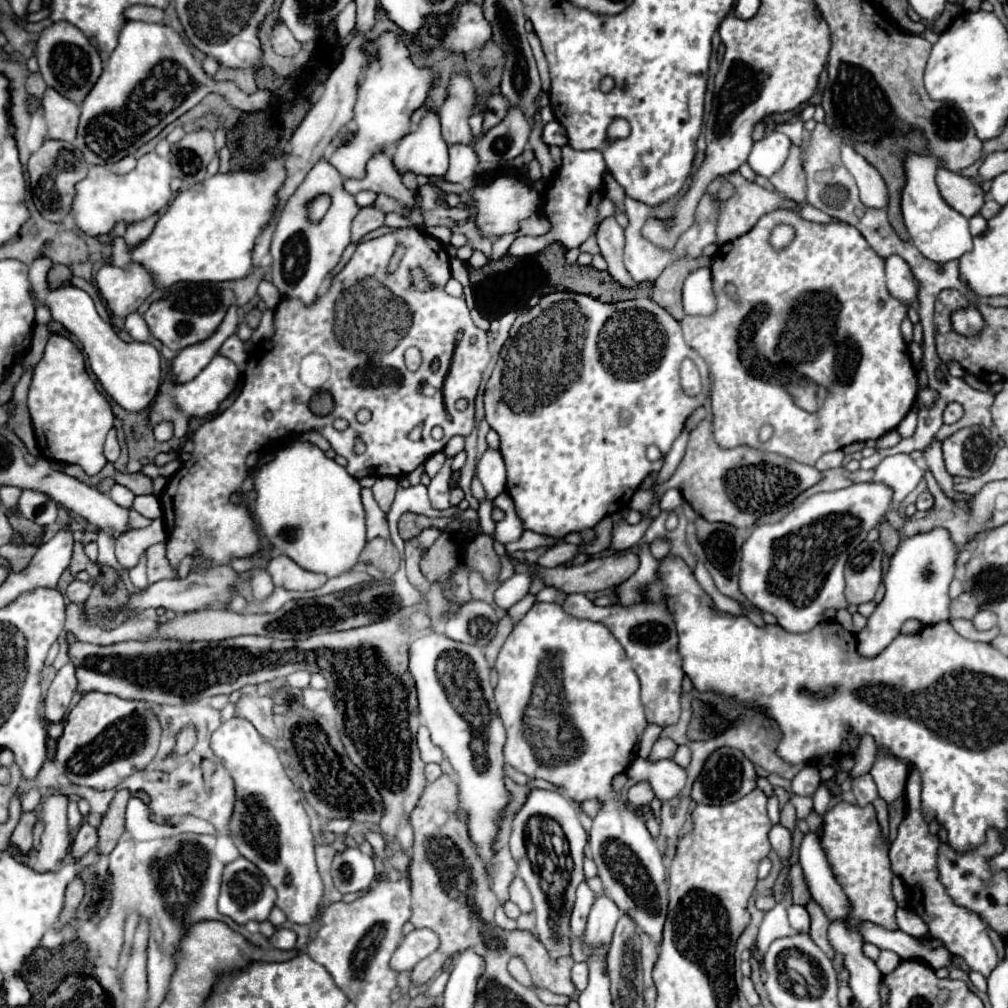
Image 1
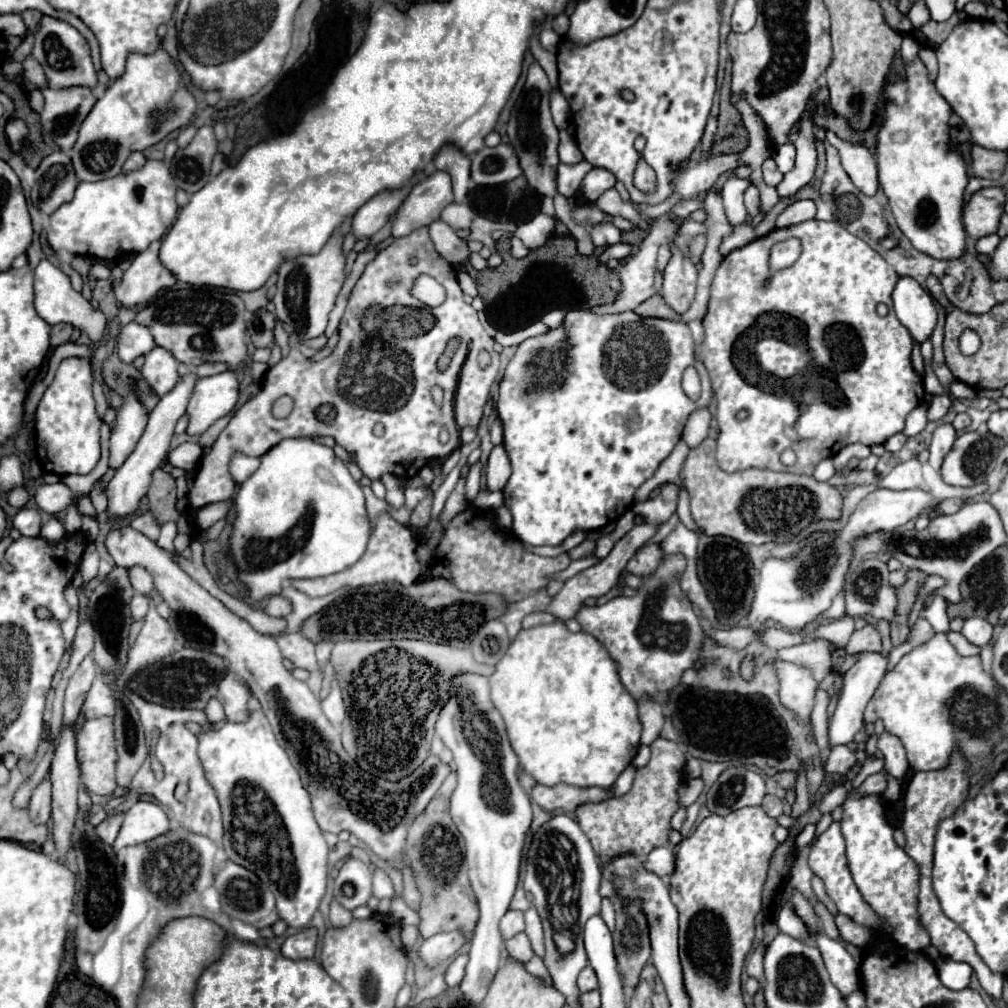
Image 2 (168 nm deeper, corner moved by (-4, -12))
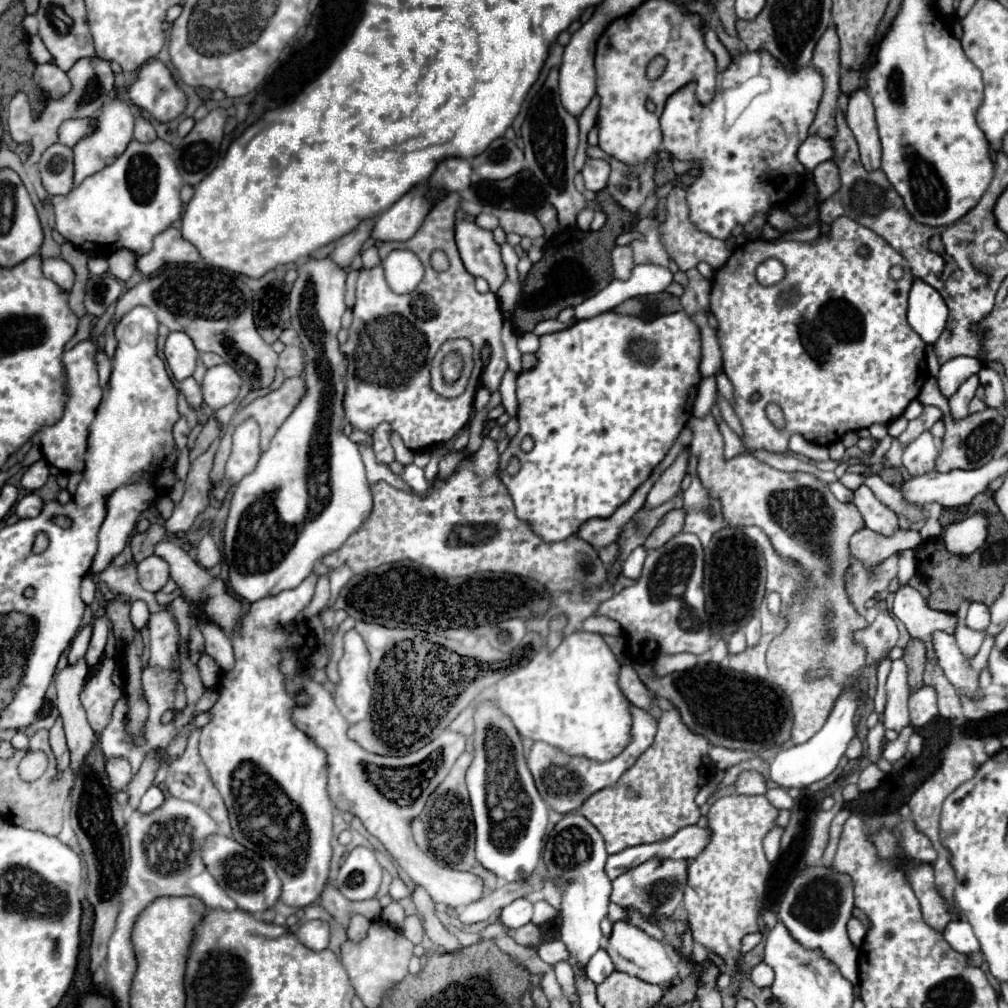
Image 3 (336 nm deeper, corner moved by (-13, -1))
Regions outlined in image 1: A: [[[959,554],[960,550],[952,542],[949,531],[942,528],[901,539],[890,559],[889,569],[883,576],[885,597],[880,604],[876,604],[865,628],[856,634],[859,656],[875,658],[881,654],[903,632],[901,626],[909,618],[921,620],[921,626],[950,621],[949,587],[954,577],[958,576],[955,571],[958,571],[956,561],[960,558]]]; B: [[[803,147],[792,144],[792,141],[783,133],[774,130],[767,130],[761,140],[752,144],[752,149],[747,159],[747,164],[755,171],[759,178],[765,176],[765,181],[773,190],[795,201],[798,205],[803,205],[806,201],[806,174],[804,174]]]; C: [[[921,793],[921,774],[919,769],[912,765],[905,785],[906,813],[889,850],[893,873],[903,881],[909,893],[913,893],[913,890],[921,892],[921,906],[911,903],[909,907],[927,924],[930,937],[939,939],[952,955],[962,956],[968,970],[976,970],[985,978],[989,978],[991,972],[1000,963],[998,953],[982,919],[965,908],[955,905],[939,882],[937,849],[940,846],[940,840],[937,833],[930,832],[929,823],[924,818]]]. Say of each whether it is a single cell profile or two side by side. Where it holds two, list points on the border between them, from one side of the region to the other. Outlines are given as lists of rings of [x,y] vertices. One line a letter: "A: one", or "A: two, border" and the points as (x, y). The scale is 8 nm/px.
A: one
B: two, border (792, 144), (780, 168), (767, 180)
C: one

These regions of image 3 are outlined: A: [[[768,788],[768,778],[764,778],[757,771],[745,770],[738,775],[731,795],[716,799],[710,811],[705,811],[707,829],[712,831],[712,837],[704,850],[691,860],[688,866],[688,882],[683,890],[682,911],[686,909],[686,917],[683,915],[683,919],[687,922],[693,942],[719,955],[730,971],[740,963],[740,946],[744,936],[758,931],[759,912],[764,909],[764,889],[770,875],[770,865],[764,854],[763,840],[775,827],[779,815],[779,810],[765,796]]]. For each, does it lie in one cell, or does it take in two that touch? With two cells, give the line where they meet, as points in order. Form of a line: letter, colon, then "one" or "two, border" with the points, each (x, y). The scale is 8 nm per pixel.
A: two, border (732, 792), (746, 795), (764, 794)

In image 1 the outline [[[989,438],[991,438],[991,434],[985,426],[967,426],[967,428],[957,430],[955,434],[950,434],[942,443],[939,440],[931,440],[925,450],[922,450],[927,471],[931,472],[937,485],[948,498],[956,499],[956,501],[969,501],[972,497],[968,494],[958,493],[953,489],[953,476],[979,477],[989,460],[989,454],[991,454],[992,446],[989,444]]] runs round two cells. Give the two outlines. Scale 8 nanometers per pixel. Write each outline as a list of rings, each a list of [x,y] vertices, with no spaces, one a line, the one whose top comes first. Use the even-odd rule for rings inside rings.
[[[967,426],[942,441],[945,469],[951,476],[976,478],[983,472],[989,454],[989,430],[985,426]]]
[[[931,440],[931,443],[928,444],[925,450],[922,450],[922,453],[927,471],[930,471],[934,476],[943,493],[948,498],[956,499],[956,501],[969,501],[971,495],[958,493],[953,489],[953,476],[948,474],[945,469],[942,443],[939,440]]]

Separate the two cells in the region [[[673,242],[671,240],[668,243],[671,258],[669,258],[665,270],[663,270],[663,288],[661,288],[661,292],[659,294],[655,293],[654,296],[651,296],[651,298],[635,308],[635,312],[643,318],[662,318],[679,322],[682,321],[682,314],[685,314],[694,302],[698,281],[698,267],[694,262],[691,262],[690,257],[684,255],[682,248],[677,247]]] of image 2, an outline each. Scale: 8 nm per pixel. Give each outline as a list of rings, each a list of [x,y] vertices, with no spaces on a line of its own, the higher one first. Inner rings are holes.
[[[671,240],[668,247],[671,258],[663,270],[661,296],[665,303],[679,315],[685,314],[692,306],[698,281],[698,267],[684,255],[682,248],[677,247]]]
[[[655,293],[654,296],[642,302],[641,305],[635,308],[635,312],[643,318],[651,317],[673,320],[674,322],[682,321],[682,315],[670,308],[660,293]]]

